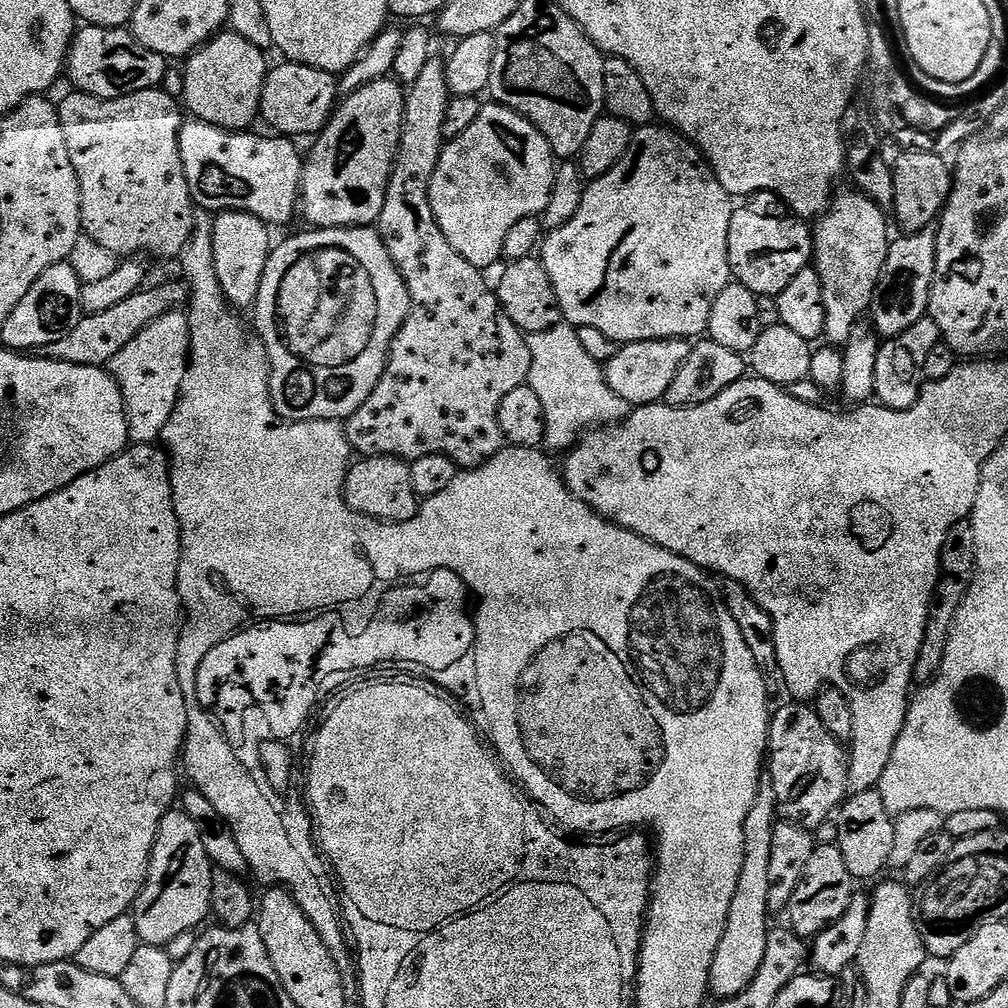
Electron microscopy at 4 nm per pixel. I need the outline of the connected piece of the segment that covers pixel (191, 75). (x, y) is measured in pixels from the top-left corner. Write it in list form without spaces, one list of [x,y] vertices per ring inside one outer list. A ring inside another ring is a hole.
[[[231,30],[221,31],[203,48],[196,49],[183,65],[182,104],[193,117],[227,132],[243,132],[260,116],[262,90],[270,71],[265,53]],[[188,107],[188,108],[187,108]]]

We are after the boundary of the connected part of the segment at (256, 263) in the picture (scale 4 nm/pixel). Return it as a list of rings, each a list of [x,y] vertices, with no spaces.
[[[221,212],[214,219],[214,270],[233,309],[251,309],[258,298],[262,274],[274,247],[269,225],[249,212]]]

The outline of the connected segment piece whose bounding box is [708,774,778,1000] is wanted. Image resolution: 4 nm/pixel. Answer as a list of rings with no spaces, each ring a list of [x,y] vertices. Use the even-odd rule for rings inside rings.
[[[764,774],[760,777],[760,785],[754,802],[750,802],[750,814],[746,814],[744,861],[738,874],[734,898],[730,902],[726,930],[722,930],[722,938],[718,942],[718,950],[714,950],[714,962],[710,966],[708,991],[713,997],[721,1000],[742,994],[742,990],[746,990],[746,986],[754,982],[754,974],[758,974],[758,966],[762,966],[762,958],[766,958],[766,938],[770,927],[770,921],[768,921],[768,916],[770,917],[768,907],[770,842],[772,831],[776,829],[777,823],[772,778]]]

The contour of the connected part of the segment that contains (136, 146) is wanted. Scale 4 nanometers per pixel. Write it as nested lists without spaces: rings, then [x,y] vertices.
[[[163,87],[142,90],[113,100],[103,100],[97,96],[75,90],[69,91],[69,93],[64,101],[59,101],[58,111],[62,134],[66,134],[66,150],[70,150],[70,162],[74,166],[76,177],[80,183],[80,223],[83,235],[94,238],[94,242],[106,246],[106,250],[114,250],[114,254],[121,258],[136,258],[141,255],[139,252],[153,252],[156,256],[176,256],[180,252],[181,255],[188,247],[188,239],[197,231],[198,212],[192,203],[192,195],[188,189],[186,174],[182,166],[180,127],[184,124],[185,117],[180,116],[182,108],[177,97],[166,94]]]

